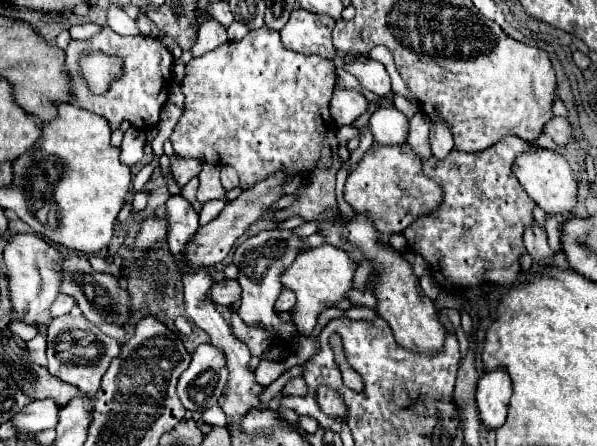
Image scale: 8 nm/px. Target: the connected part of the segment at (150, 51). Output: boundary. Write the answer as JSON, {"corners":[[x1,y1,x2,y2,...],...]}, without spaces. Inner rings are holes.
{"corners":[[104,28,100,34,88,40,70,40,66,48,66,72,70,74,72,96,76,104,80,104,80,108,86,108,104,116,110,122,112,130,116,130,122,120,130,120,136,128,152,128,158,124,160,112,168,100,168,90,172,84,172,62,174,62,174,56,156,38,148,38,148,36,124,38,112,32,110,28],[92,52,114,54,124,60,124,74,104,94,94,94,86,85,86,80,80,72,82,58]]}

